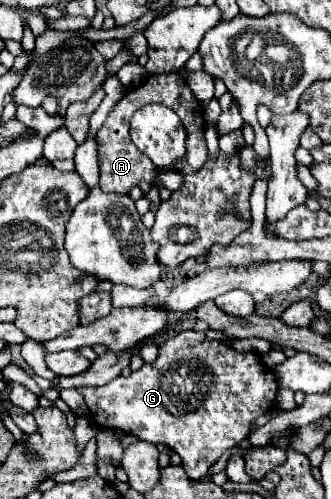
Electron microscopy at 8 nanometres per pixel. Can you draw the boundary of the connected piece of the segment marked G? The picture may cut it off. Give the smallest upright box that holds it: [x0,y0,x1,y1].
[77,331,277,479]

